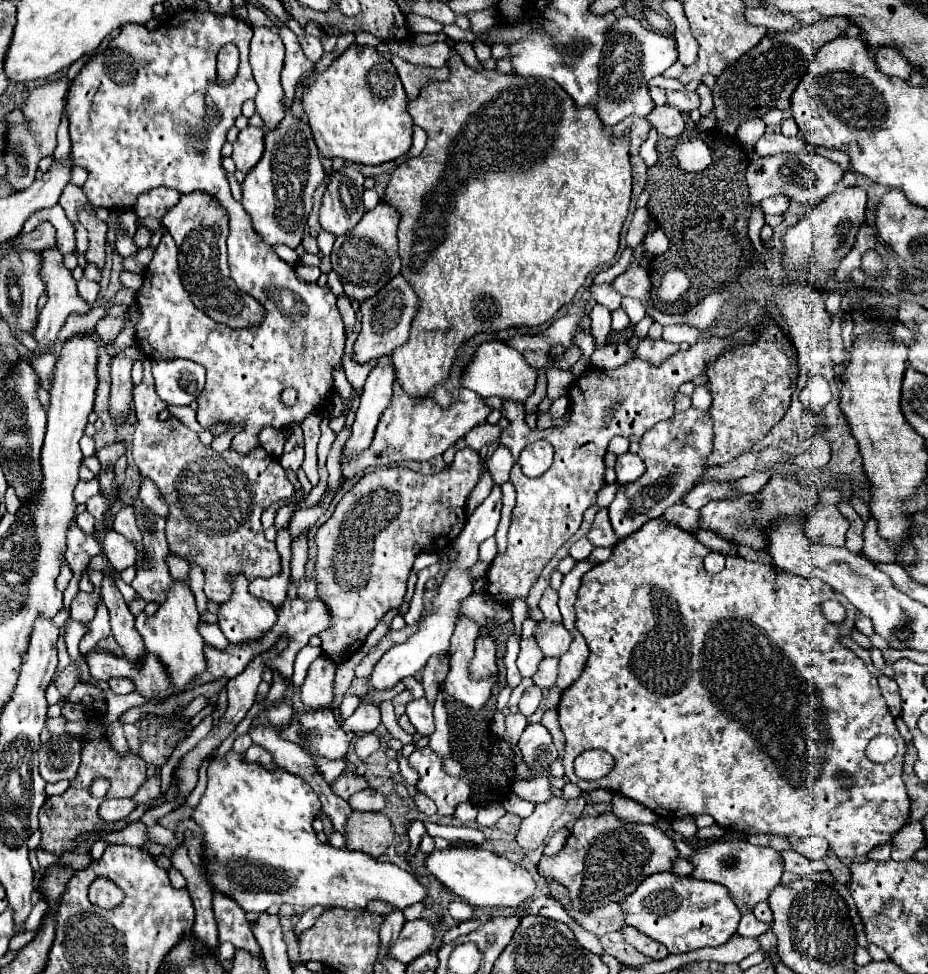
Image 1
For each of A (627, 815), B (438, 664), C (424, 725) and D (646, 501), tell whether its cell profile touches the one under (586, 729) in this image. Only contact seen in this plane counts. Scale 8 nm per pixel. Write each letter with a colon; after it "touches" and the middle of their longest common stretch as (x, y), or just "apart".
A: touches (639, 803)
B: apart
C: apart
D: touches (639, 528)

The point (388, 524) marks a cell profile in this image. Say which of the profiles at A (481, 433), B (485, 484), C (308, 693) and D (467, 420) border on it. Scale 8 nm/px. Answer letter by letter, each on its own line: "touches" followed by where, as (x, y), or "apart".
A: touches (473, 448)
B: touches (474, 487)
C: touches (331, 658)
D: touches (386, 466)

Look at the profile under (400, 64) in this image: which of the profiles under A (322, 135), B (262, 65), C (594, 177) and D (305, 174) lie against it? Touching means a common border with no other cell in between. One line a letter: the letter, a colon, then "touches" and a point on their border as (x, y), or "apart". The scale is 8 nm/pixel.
A: touches (398, 77)
B: apart
C: touches (433, 79)
D: apart

